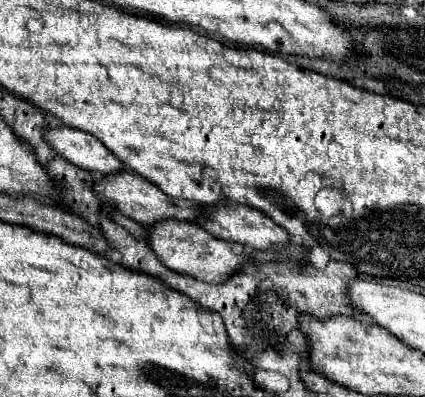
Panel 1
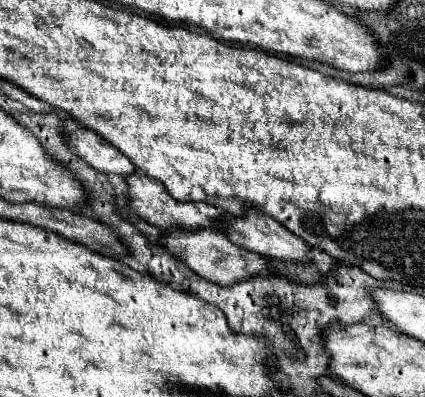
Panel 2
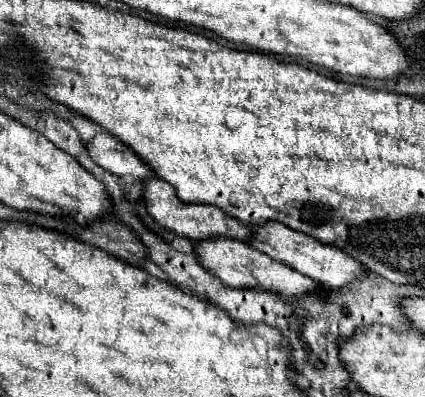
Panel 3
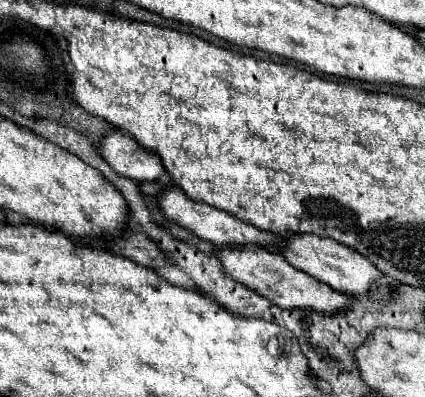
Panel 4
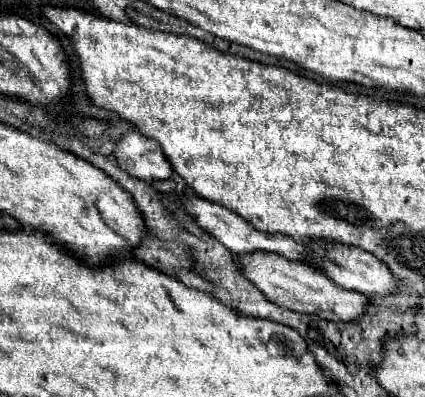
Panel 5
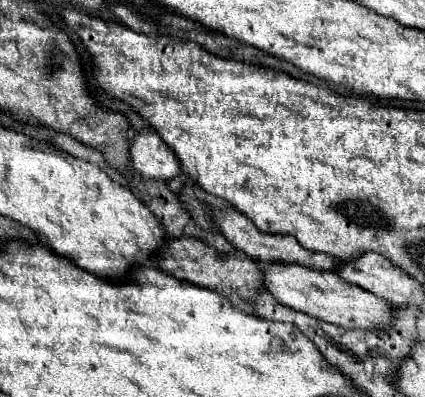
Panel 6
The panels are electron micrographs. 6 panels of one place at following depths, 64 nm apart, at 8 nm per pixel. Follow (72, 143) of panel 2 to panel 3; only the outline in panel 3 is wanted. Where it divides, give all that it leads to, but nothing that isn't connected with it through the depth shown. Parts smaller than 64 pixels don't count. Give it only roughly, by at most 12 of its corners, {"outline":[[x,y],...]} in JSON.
{"outline":[[106,132],[84,144],[116,176],[148,178],[150,168]]}

